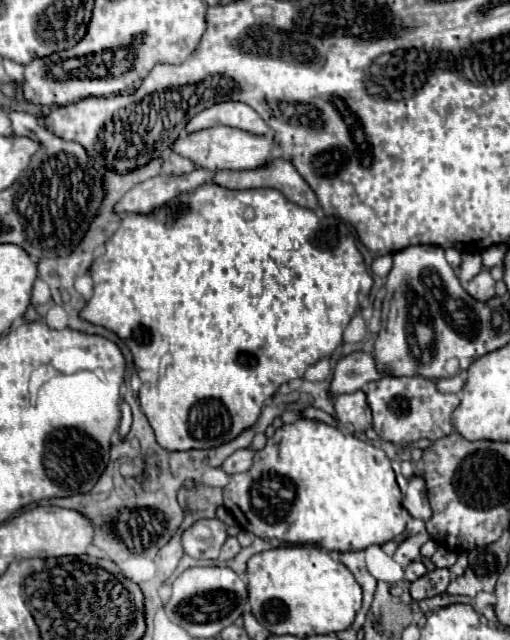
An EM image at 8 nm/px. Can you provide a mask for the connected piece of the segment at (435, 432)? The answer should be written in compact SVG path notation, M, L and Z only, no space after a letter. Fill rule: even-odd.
M382 377L364 387L368 397L372 415L374 415L374 431L396 445L408 445L420 439L440 439L452 433L450 415L458 407L458 395L440 393L436 383L424 377Z

